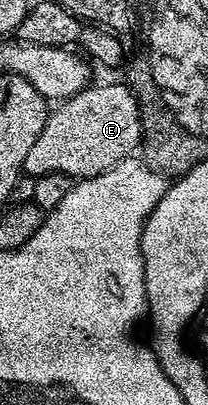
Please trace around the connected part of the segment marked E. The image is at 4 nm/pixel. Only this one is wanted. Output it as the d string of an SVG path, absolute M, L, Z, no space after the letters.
M91 84L55 105L58 107L47 113L44 132L36 136L36 144L32 144L28 156L24 156L23 171L35 178L45 174L67 174L72 180L81 180L100 176L100 172L131 157L142 140L142 118L138 99L129 85L121 84Z

